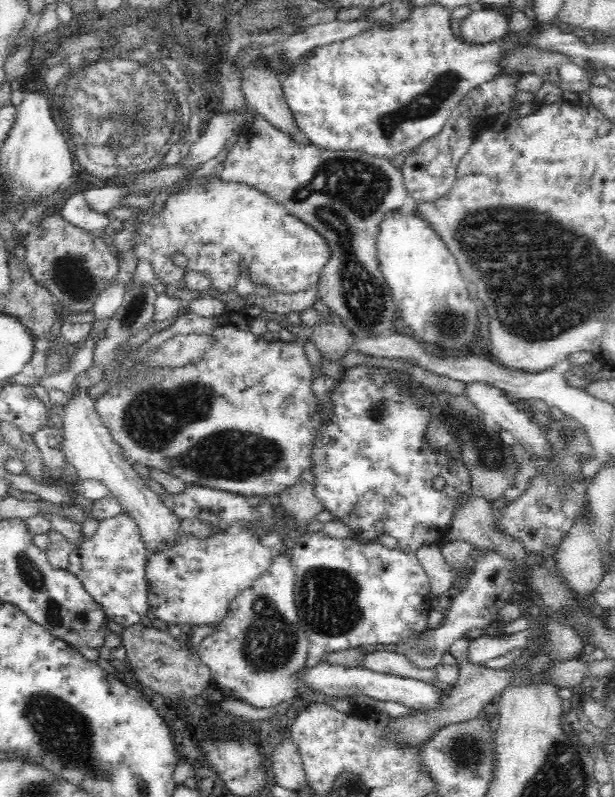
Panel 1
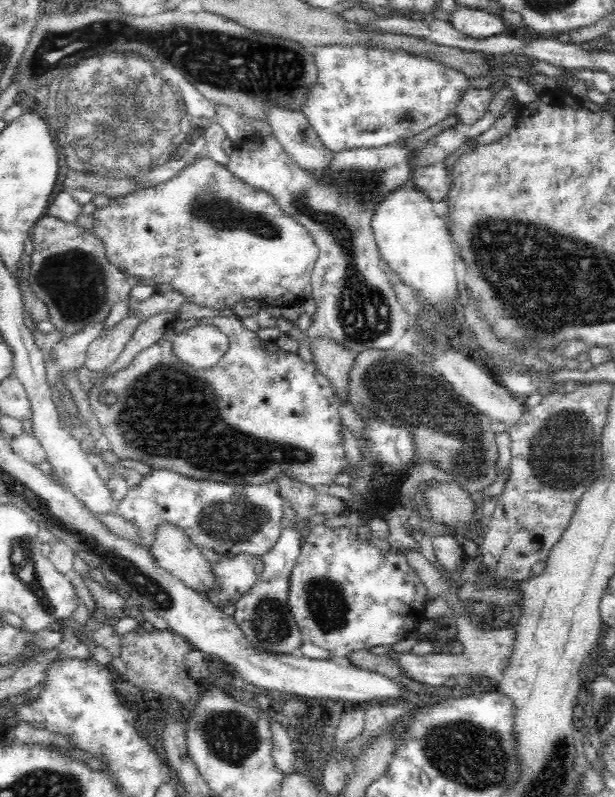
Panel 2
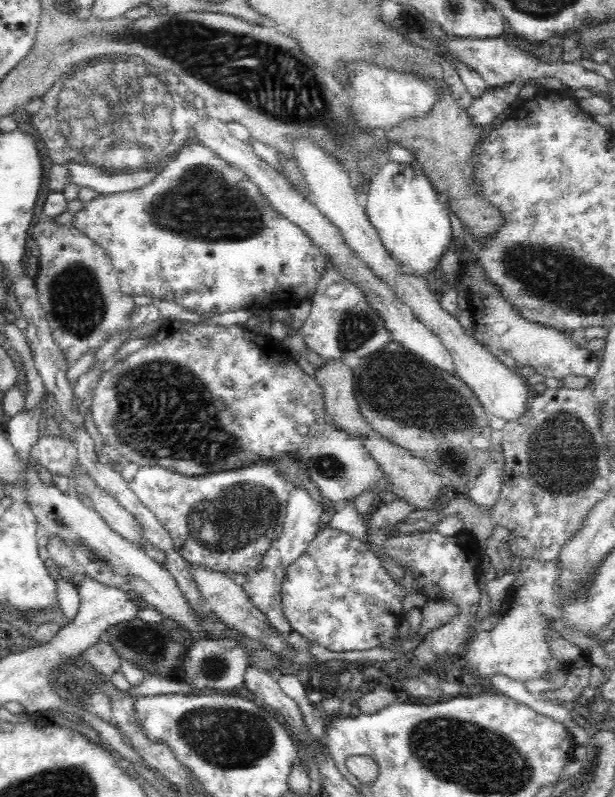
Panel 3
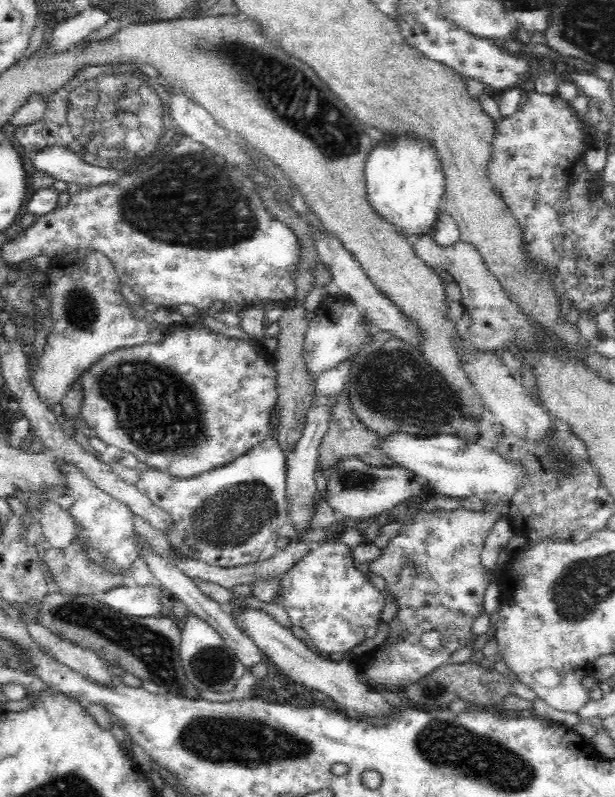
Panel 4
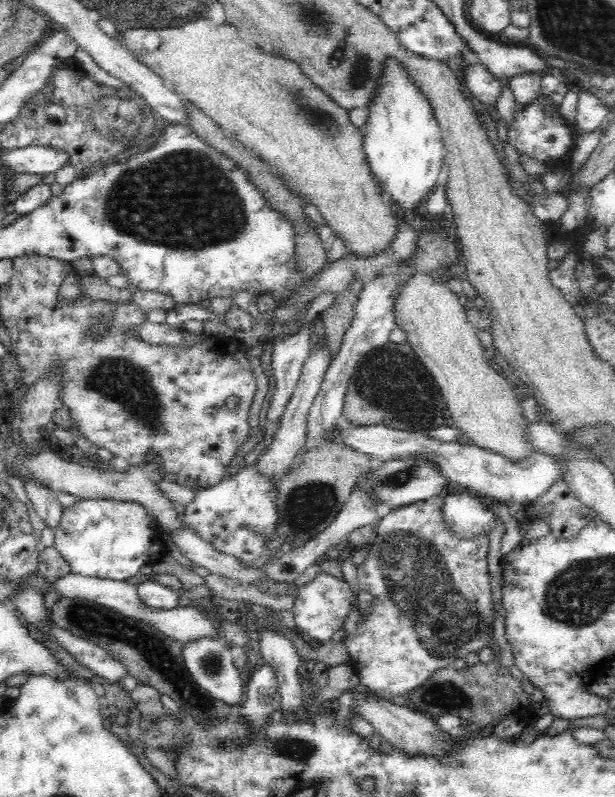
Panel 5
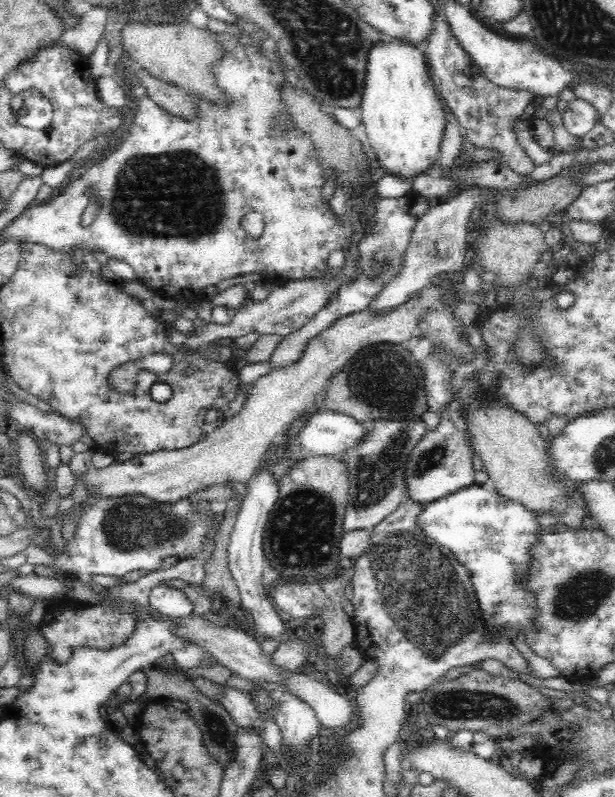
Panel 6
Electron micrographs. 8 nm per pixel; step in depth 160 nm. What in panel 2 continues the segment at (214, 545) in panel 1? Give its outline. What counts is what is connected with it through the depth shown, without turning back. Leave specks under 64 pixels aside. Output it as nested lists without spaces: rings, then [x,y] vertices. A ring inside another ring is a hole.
[[[250,554],[234,555],[232,558],[222,558],[213,565],[217,577],[217,589],[210,589],[201,594],[213,606],[223,606],[228,600],[238,600],[242,594],[258,580],[263,570],[261,558]]]

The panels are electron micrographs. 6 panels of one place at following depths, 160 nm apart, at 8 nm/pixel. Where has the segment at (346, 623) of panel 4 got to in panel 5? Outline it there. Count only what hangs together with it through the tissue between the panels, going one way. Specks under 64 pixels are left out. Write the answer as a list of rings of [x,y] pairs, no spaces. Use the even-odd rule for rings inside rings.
[[[318,574],[310,584],[298,588],[294,610],[291,610],[294,612],[295,630],[304,630],[316,640],[328,640],[344,624],[344,618],[350,612],[352,600],[354,600],[354,594],[346,582],[336,580],[334,576],[328,576],[328,574]]]

